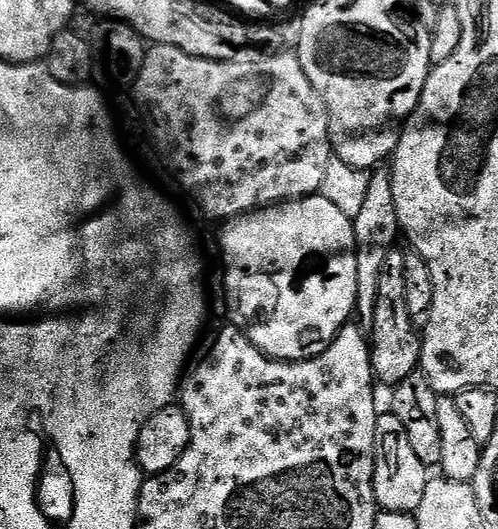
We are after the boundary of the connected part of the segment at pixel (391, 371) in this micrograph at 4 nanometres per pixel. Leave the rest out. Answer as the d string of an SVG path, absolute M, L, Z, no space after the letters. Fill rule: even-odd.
M395 249L390 252L386 268L380 281L380 293L374 321L372 324L372 346L370 356L374 373L379 384L390 383L397 385L409 375L419 370L422 362L422 337L419 328L415 327L412 317L408 313L408 301L405 299L404 290L404 261L406 255L401 250Z

